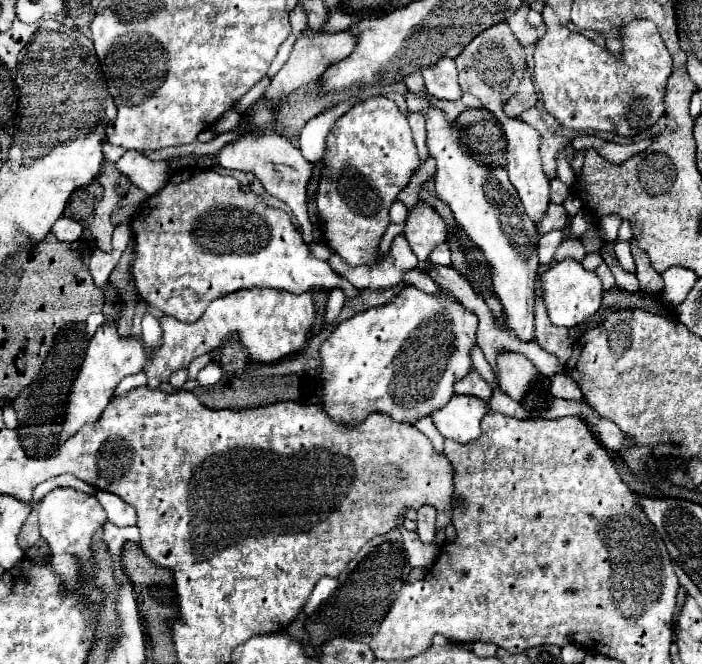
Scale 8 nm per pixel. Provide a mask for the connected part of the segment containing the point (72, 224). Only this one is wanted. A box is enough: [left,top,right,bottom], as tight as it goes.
[52,217,82,241]

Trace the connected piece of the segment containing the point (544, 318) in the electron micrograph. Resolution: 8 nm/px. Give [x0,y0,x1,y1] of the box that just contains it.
[534,275,573,363]

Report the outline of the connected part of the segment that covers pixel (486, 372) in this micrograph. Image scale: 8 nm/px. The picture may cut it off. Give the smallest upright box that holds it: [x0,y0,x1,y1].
[471,345,495,387]

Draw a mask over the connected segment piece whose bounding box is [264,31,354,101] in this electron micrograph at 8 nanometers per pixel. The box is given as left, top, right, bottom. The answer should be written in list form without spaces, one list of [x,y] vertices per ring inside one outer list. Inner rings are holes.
[[[322,33],[322,35],[300,35],[292,47],[292,53],[290,53],[290,59],[284,63],[284,67],[272,77],[264,97],[272,99],[272,101],[278,101],[280,95],[288,95],[290,91],[298,89],[298,87],[304,87],[308,83],[314,83],[320,73],[326,69],[328,63],[336,63],[338,59],[344,59],[348,53],[351,53],[354,49],[354,39],[348,35],[348,33],[334,33],[334,35],[328,35],[328,33]]]

